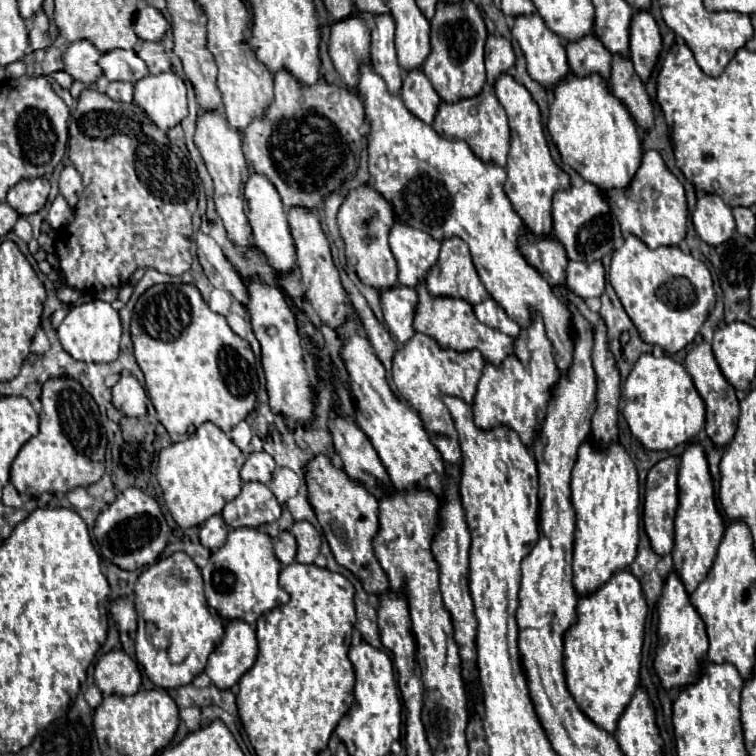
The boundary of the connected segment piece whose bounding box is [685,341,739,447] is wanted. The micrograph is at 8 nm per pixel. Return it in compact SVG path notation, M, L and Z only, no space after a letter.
M701 343L695 345L685 359L685 369L689 371L699 395L703 397L705 405L707 405L707 425L705 431L709 435L709 439L713 441L715 447L727 447L733 441L733 435L737 431L737 417L739 417L739 401L735 397L735 389L729 385L729 381L723 377L723 373L719 371L719 365L713 357L711 345L709 343Z

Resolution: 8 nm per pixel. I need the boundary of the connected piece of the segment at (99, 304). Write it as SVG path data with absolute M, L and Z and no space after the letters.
M101 299L73 307L69 315L63 319L63 323L57 327L57 333L63 349L79 361L109 363L109 361L115 361L119 355L119 341L121 341L119 313L111 307L111 303L105 303Z

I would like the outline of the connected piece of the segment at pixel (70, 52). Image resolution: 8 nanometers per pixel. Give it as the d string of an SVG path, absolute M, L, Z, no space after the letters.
M75 41L63 55L65 71L81 83L95 83L103 75L101 67L97 65L99 57L101 53L89 41Z

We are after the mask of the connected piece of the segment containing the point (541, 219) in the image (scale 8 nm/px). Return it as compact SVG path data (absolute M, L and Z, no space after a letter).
M503 73L497 77L493 83L493 91L503 105L507 119L509 119L509 131L511 131L511 141L509 141L509 157L507 157L507 181L505 181L505 193L515 209L515 213L523 219L523 223L535 233L535 235L551 235L551 199L553 193L559 189L569 189L571 179L569 175L555 165L551 159L547 139L543 133L543 123L541 123L541 113L537 103L533 101L531 93L517 83L511 75Z

